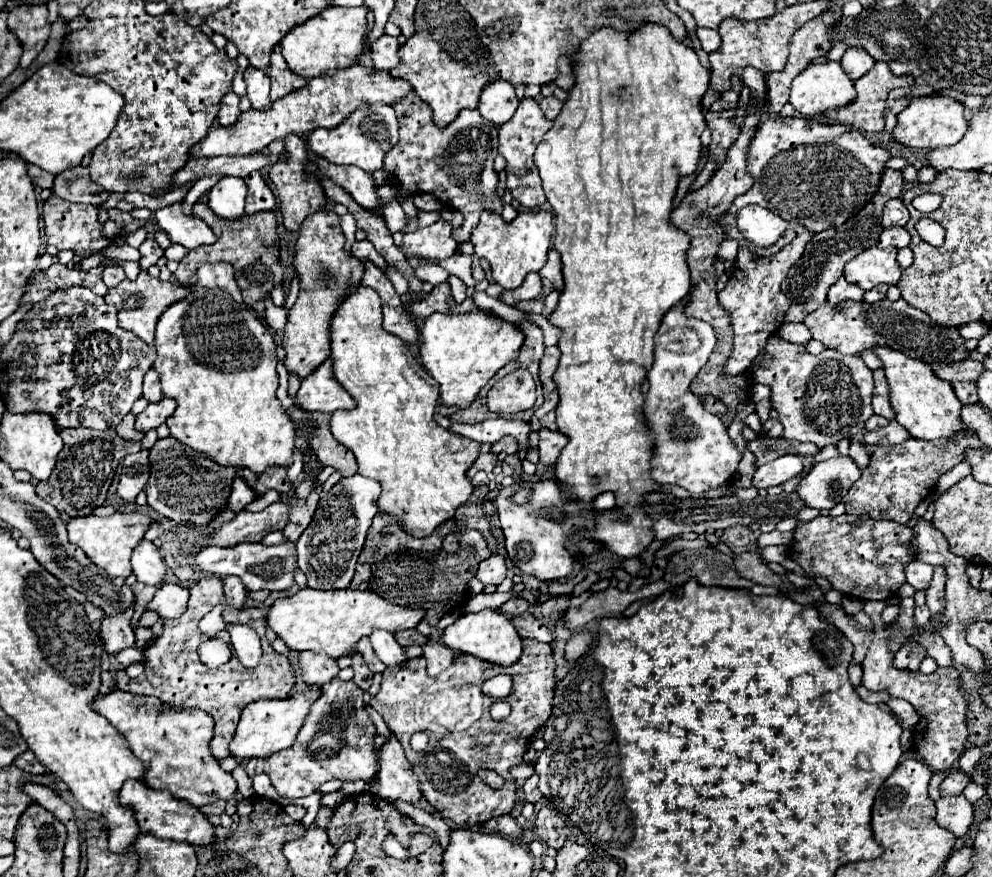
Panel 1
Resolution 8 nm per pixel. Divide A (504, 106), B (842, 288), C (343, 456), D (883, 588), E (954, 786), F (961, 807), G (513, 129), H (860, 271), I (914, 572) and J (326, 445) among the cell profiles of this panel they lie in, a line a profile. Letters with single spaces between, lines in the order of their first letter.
A
B
C J
D
E
F
G
H
I

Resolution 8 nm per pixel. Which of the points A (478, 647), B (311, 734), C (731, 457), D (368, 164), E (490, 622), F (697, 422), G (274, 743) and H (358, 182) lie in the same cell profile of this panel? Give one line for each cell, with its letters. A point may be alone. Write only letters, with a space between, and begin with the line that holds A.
A E
B
C F
D
G
H

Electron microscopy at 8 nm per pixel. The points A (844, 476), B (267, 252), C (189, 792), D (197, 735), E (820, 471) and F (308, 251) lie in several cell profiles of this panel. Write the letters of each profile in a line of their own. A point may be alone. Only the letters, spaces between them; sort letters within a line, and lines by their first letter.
A E
B
C D
F

